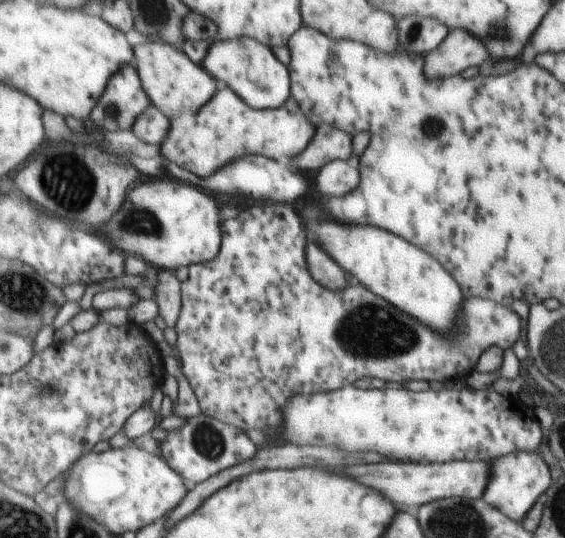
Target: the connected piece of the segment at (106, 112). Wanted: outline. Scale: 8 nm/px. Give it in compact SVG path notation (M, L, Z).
M123 64L109 78L102 93L103 95L100 95L101 99L93 107L89 119L93 119L93 123L97 127L105 129L105 131L119 131L119 129L127 131L127 129L131 129L135 118L151 105L150 99L143 89L136 67L131 64Z

